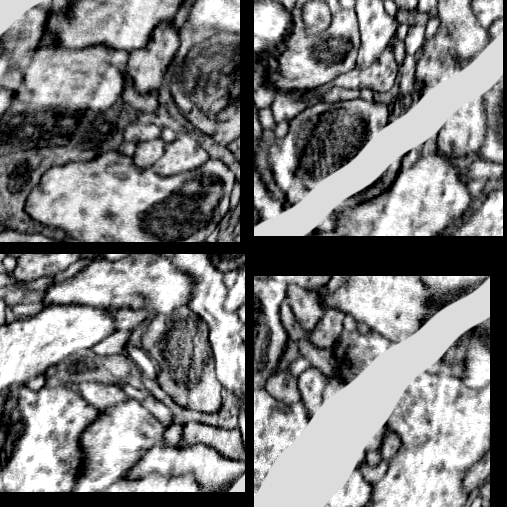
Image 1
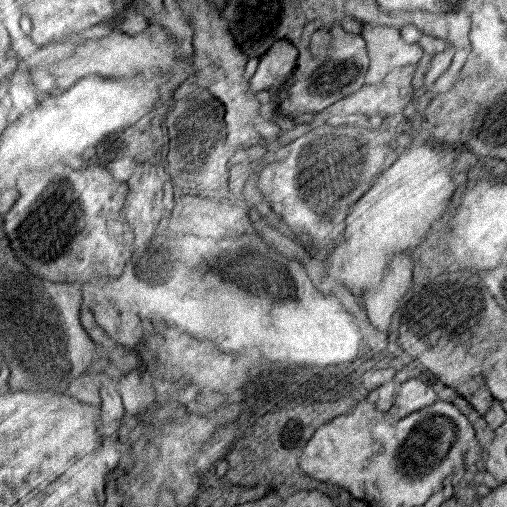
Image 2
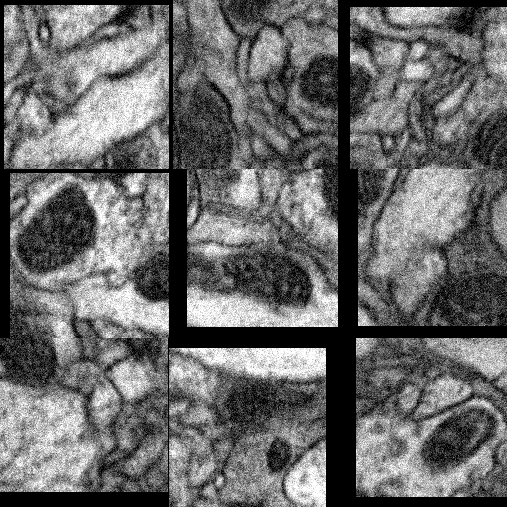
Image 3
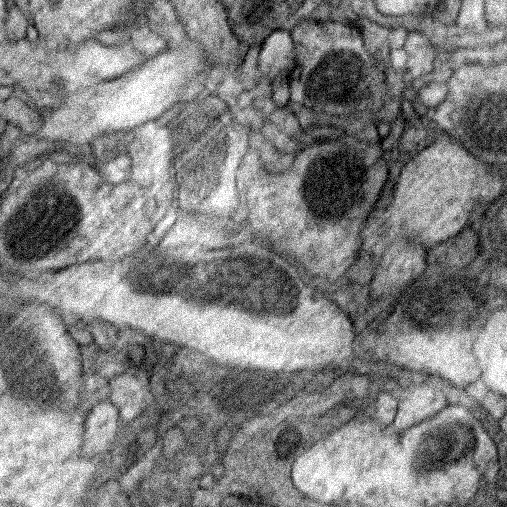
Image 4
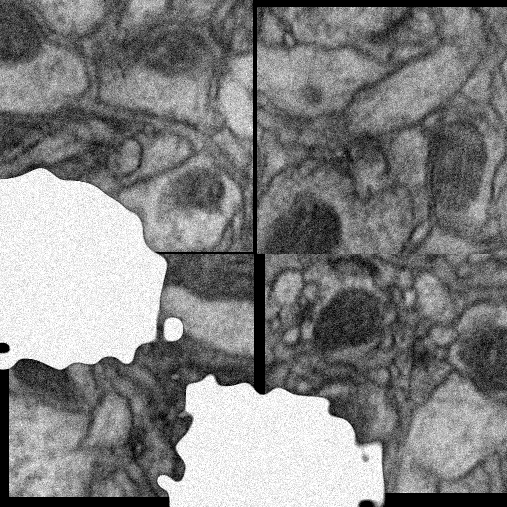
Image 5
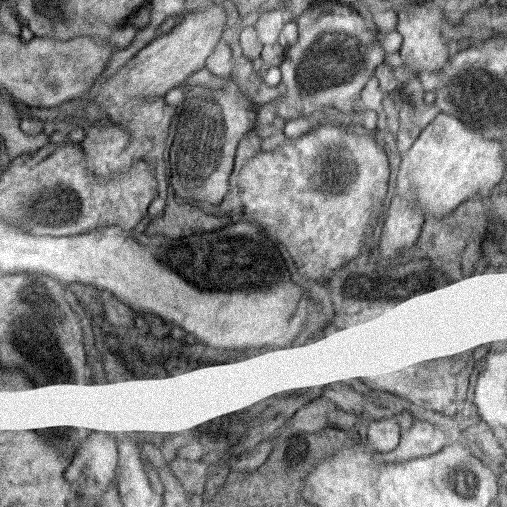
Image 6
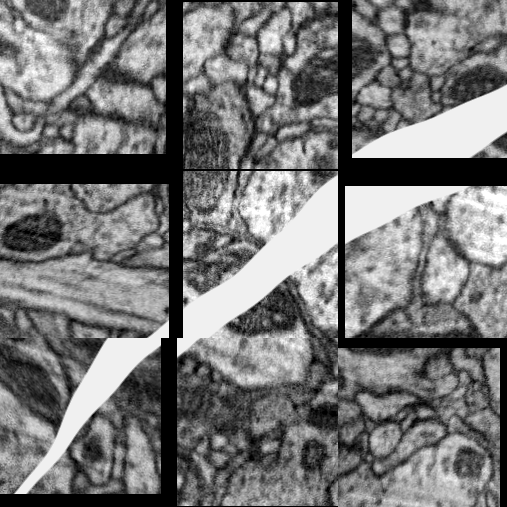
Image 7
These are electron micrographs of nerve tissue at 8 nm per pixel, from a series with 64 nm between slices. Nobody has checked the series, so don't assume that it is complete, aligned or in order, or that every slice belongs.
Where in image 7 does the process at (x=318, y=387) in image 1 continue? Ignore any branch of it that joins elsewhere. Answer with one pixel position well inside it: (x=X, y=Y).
(x=93, y=455)

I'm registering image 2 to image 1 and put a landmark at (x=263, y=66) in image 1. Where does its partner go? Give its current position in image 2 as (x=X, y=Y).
(x=275, y=100)

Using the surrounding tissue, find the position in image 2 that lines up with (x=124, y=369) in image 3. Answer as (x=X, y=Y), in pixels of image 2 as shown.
(x=132, y=381)

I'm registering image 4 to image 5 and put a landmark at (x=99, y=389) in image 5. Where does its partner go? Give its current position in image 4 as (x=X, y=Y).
(x=91, y=400)

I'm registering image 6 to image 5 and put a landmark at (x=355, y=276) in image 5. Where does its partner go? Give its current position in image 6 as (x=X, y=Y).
(x=334, y=16)

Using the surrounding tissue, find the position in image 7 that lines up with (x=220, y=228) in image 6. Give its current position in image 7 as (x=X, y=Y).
(x=230, y=242)

